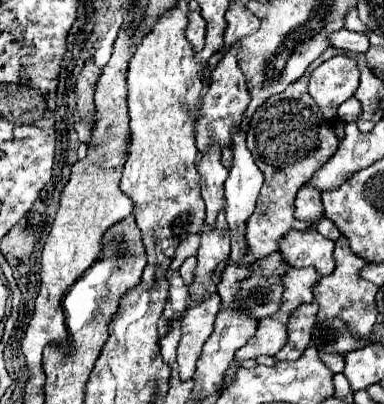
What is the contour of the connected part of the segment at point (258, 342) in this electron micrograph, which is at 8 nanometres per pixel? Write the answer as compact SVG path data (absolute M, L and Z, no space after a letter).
M276 317L260 319L256 335L248 341L246 347L236 351L238 359L256 359L260 355L276 355L286 345L286 325Z

